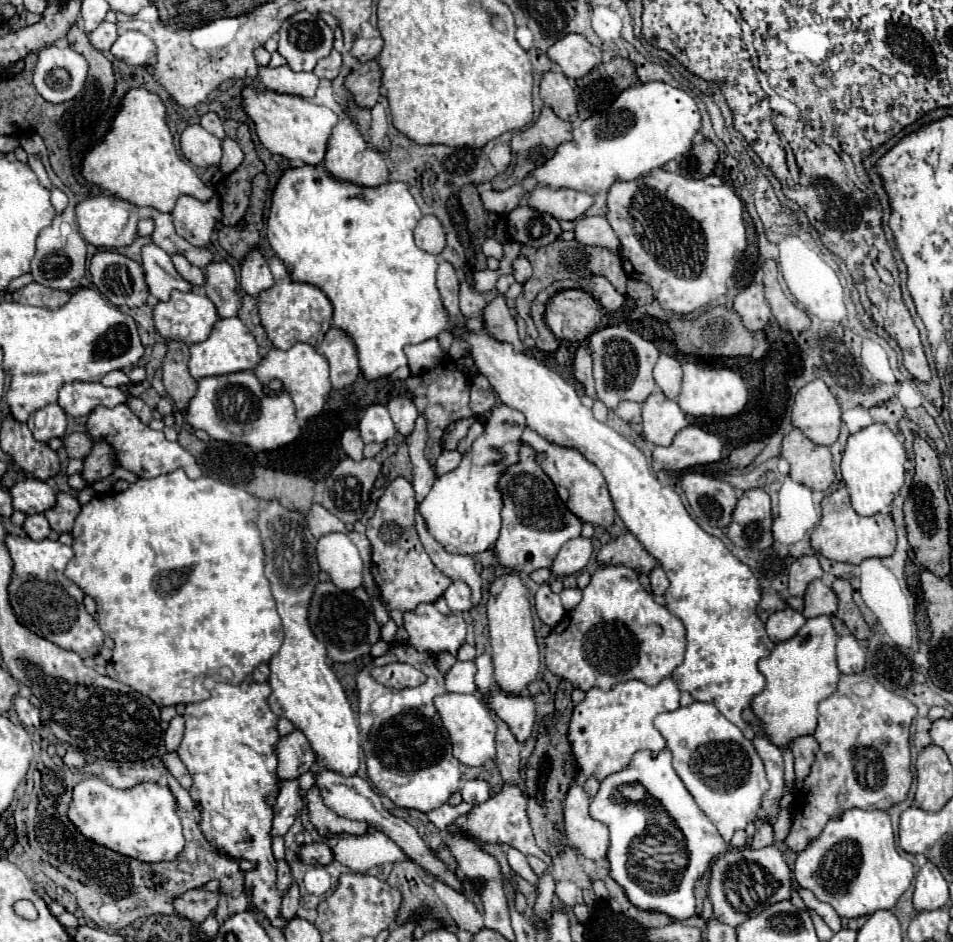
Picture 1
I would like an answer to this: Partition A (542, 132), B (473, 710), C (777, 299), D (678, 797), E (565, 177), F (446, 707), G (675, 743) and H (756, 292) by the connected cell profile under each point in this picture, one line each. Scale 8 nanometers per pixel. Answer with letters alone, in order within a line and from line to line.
A
B F
C
D
E
G
H

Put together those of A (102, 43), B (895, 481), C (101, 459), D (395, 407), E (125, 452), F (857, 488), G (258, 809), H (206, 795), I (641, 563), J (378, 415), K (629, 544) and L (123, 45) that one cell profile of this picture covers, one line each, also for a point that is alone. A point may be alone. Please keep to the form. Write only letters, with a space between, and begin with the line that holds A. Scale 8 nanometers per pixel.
A
B F
C
D
E
G H
I K
J
L

